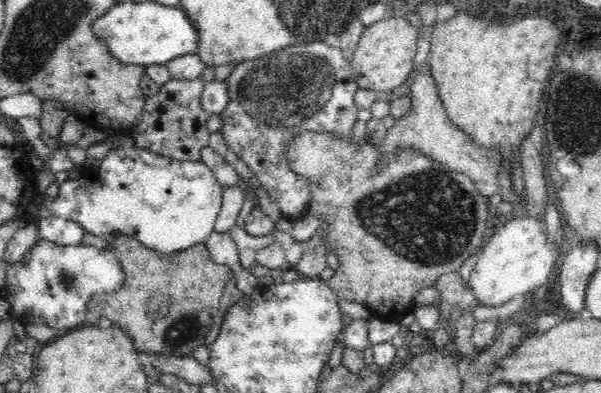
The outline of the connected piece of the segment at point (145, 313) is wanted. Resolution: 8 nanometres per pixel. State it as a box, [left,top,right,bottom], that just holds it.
[88,234,233,357]

